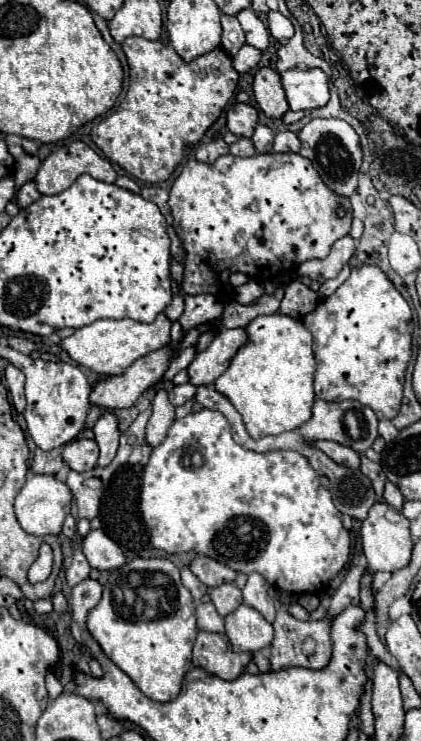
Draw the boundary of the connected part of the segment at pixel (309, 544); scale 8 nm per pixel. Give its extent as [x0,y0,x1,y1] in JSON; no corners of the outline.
[140,409,350,593]

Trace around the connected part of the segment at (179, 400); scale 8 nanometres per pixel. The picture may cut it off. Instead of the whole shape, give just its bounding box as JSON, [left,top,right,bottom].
[168,383,196,407]

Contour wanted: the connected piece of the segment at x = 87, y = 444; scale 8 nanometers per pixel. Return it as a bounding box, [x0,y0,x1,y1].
[62,437,98,473]

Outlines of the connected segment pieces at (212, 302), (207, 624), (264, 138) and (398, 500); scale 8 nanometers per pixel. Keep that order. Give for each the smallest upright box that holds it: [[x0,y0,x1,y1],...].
[[178,295,224,331],[196,601,224,633],[252,125,274,153],[384,483,404,509]]

